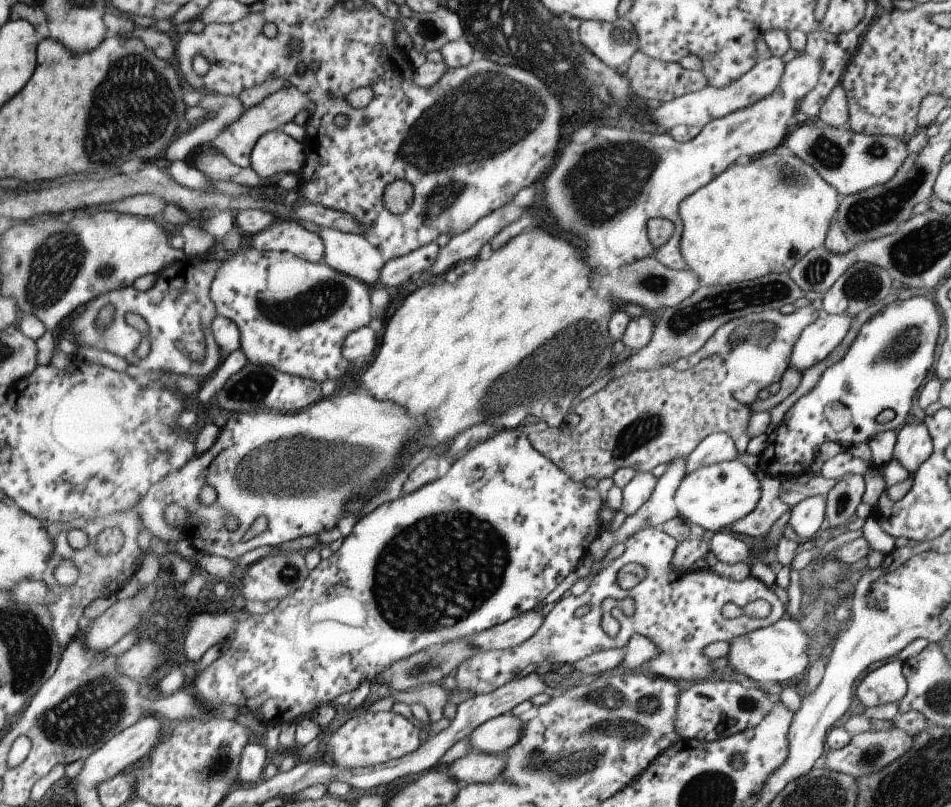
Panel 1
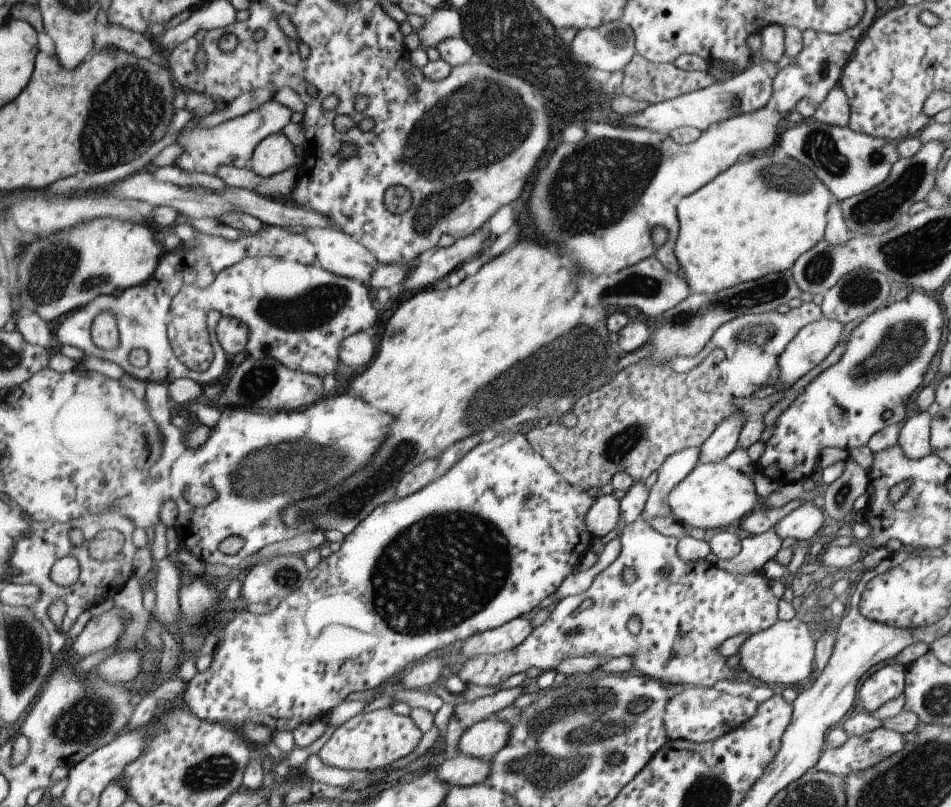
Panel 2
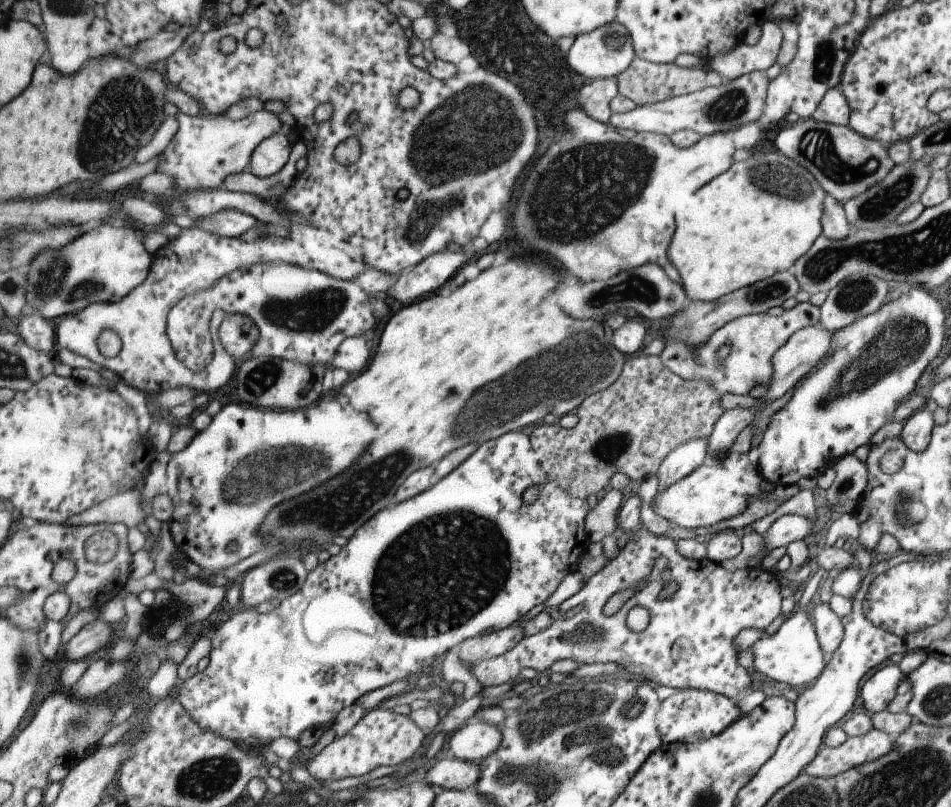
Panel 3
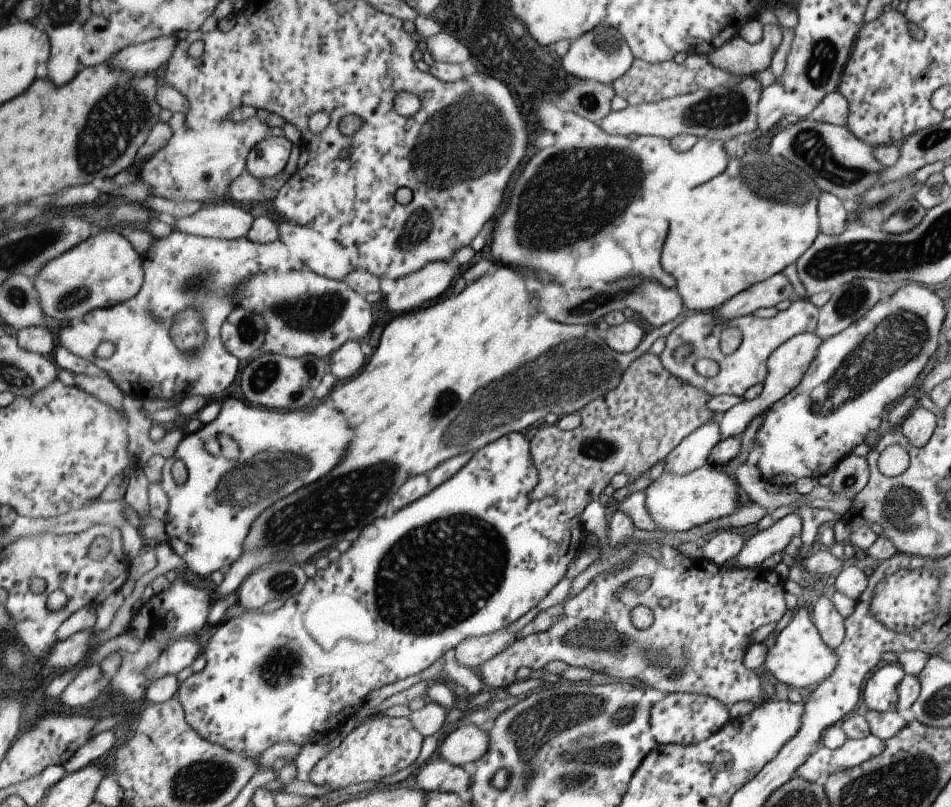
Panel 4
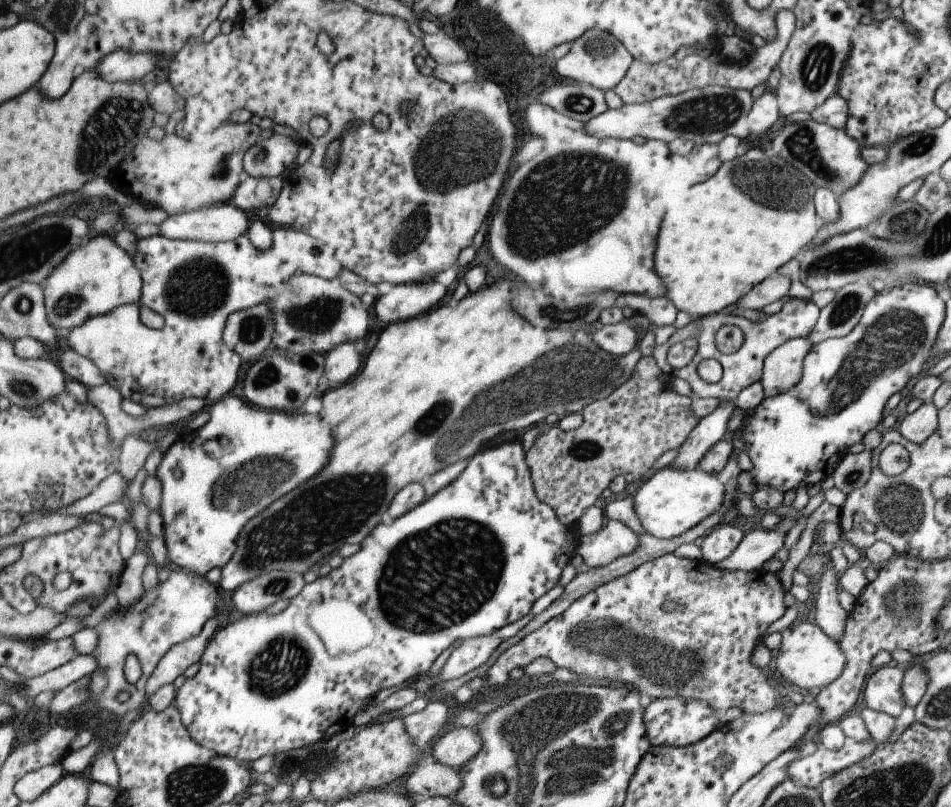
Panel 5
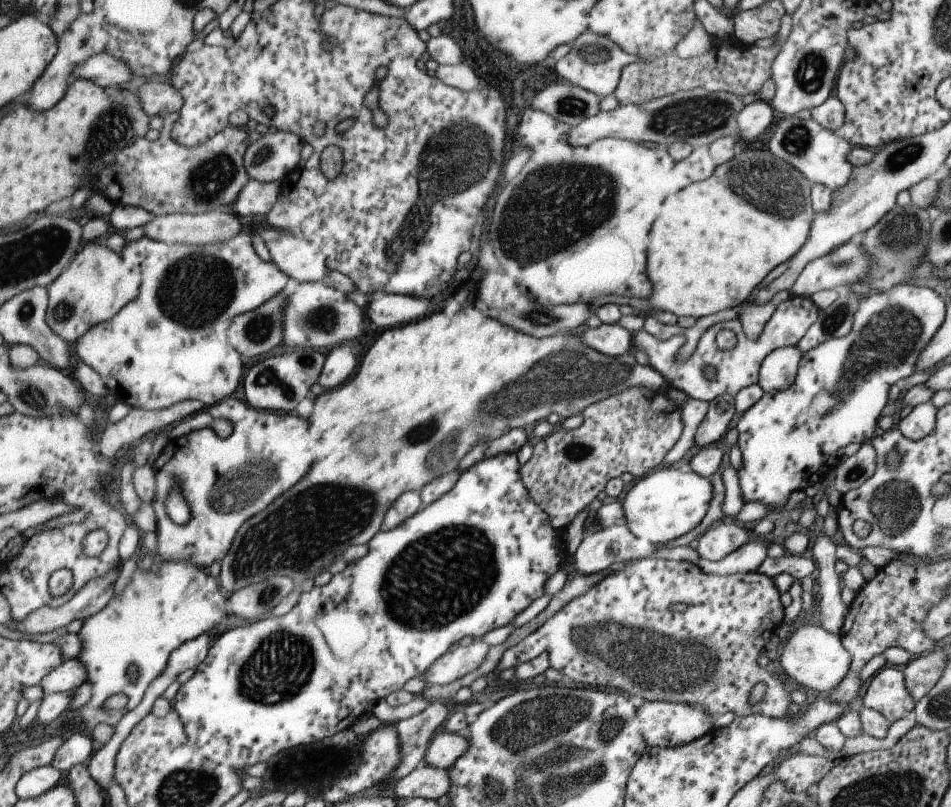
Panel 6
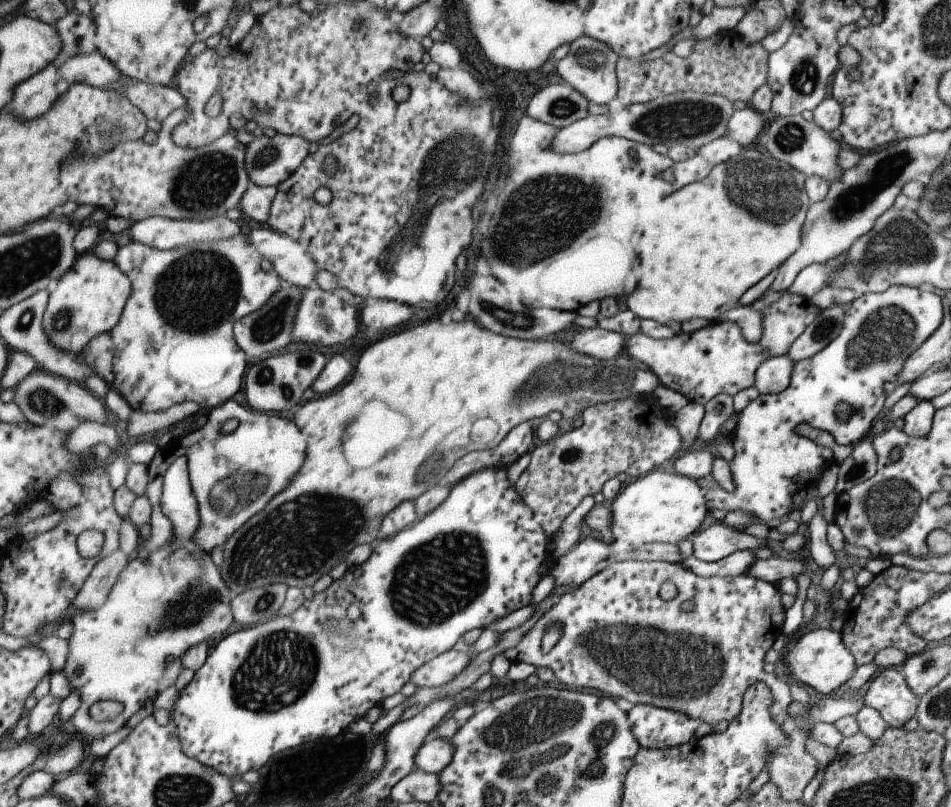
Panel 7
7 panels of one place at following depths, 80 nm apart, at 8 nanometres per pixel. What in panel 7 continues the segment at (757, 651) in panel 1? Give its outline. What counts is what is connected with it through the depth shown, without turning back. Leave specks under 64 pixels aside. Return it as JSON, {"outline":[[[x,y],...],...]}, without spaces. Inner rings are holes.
{"outline":[[[815,628],[805,632],[785,653],[787,666],[791,668],[791,674],[797,682],[813,688],[815,692],[829,694],[831,690],[839,688],[841,684],[852,676],[855,670],[854,658],[837,631],[825,628]]]}

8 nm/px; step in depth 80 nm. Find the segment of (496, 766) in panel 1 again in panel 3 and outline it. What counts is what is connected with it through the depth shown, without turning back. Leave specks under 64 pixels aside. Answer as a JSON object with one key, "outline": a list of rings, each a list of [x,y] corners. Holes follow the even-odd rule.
{"outline":[[[448,756],[436,762],[425,775],[425,778],[437,789],[457,789],[464,791],[472,788],[478,781],[480,768],[476,762],[459,760]]]}

